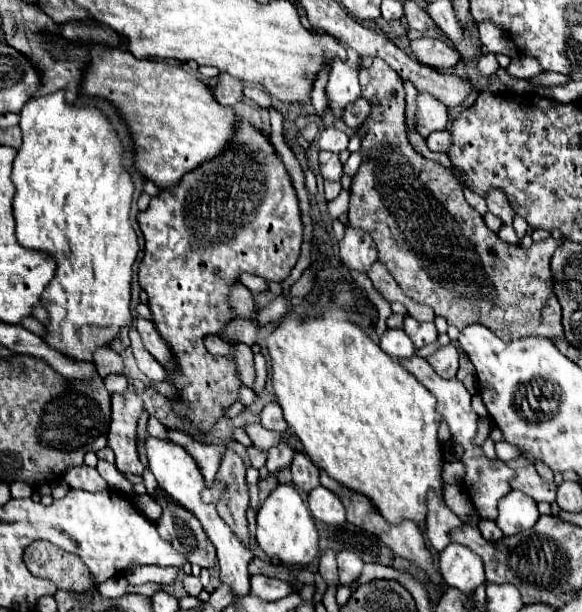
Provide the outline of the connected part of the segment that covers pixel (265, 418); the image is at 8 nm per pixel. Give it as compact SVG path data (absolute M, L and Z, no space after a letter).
M271 402L263 408L261 412L261 426L265 426L267 430L273 430L273 432L285 432L289 426L283 418L283 410L277 402Z

